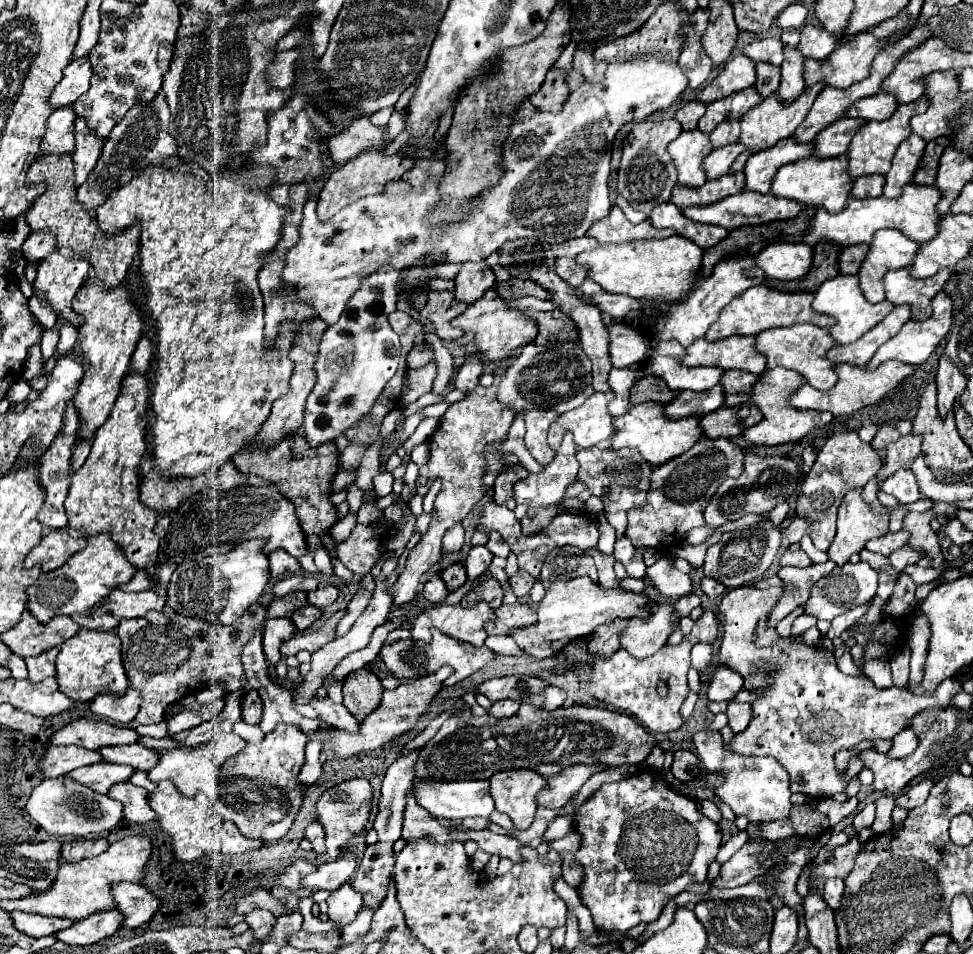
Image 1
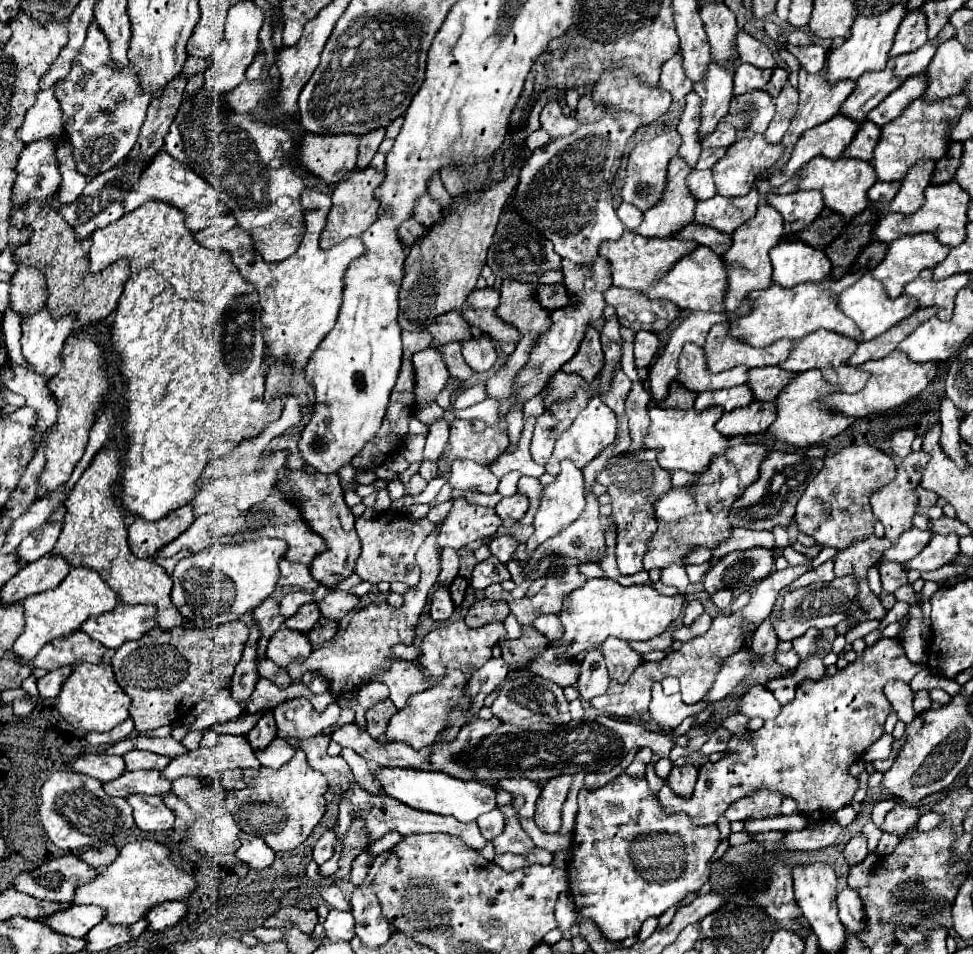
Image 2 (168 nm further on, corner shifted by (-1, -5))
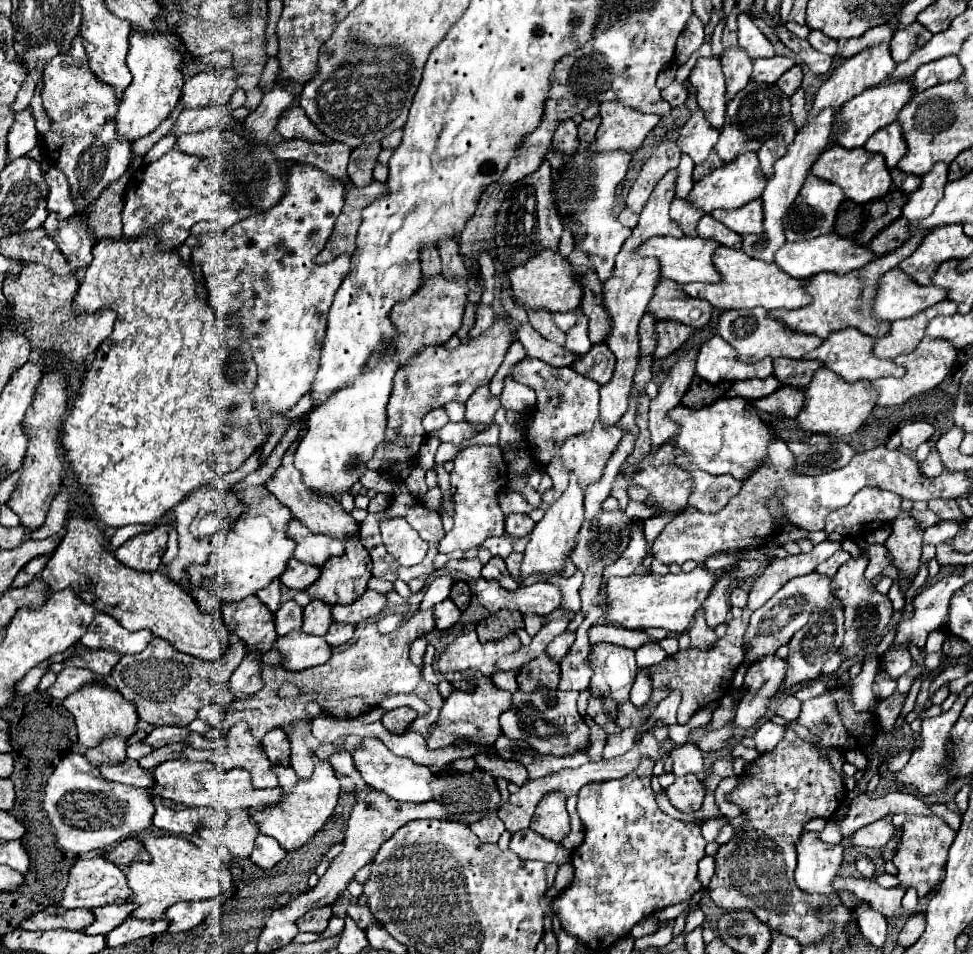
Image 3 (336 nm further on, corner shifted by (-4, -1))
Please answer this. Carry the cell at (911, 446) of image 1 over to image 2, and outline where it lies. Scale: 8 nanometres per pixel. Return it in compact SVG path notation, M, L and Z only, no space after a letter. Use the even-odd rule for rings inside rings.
M923 451L909 453L909 457L903 457L901 465L897 467L897 477L889 485L877 489L877 493L873 493L873 497L869 499L873 515L883 523L885 537L889 537L891 543L895 543L903 531L911 529L911 517L915 513L915 507L917 507L917 497L915 497L913 489L919 485L927 461L929 461L929 455Z

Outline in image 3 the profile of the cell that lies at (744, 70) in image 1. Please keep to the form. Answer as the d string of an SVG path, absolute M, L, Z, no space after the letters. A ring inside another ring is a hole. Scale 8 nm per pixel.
M774 55L770 59L760 59L754 61L754 73L752 73L752 81L756 83L776 83L780 79L780 75L784 75L788 69L792 69L796 65L794 59L788 57L780 57Z

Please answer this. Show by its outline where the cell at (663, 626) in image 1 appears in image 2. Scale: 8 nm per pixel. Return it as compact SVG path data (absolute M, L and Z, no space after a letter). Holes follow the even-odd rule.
M609 637L601 645L601 651L609 669L609 677L617 679L619 683L625 683L631 677L631 673L637 669L637 665L643 663L641 653L637 653L625 641L615 639L615 637Z

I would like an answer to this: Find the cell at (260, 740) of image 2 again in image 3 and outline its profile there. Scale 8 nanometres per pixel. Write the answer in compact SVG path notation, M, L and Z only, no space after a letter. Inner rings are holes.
M272 729L270 733L266 733L266 737L262 739L262 747L268 753L268 759L272 763L278 765L290 765L290 757L288 757L288 735L282 729Z

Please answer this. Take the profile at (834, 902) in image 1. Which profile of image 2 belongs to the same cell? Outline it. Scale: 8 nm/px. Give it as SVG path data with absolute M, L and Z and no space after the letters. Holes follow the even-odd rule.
M845 887L837 893L837 905L839 905L839 919L847 933L857 933L857 929L863 929L863 903L859 899L859 893Z

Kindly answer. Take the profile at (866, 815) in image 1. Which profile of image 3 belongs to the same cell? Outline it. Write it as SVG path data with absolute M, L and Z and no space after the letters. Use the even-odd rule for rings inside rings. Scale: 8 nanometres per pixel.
M860 855L860 859L858 859L858 873L864 879L874 879L876 877L876 865L866 855Z

